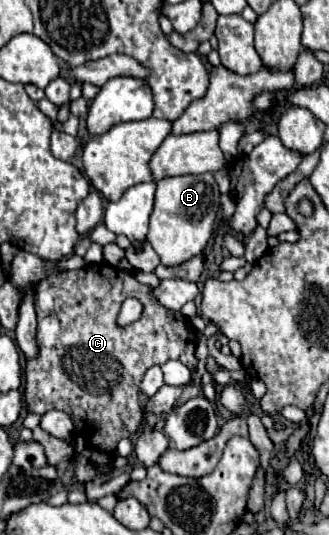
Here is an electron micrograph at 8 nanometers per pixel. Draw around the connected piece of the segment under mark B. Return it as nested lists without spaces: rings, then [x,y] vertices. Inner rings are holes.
[[[213,174],[175,176],[157,182],[155,208],[149,222],[147,240],[155,248],[163,266],[179,266],[203,254],[219,214],[219,188]]]

